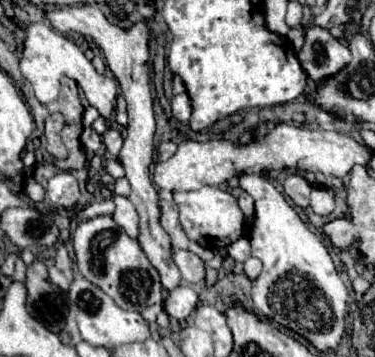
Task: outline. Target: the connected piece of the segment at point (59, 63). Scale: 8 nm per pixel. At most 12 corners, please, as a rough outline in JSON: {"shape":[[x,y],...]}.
{"shape":[[47,23],[25,27],[19,69],[41,103],[63,75],[107,121],[115,79]]}

